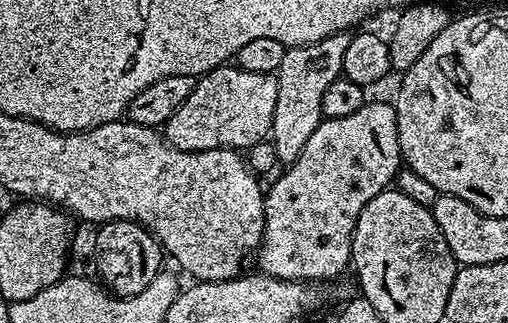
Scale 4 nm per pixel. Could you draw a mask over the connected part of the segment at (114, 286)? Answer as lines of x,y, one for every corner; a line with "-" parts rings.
119,218
113,222
99,223
97,230
100,231
96,234
96,270
100,273
99,281
113,295
129,298
142,292
156,279
162,269
162,247
147,226

